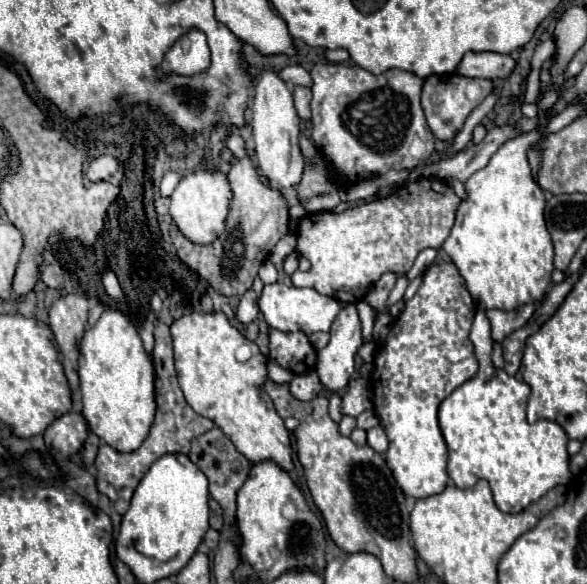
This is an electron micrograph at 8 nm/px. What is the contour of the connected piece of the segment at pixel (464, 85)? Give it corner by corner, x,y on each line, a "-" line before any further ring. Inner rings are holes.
444,74
430,76
422,88
422,108
426,114
426,122
436,140
450,142
464,126
468,114
492,92
492,82
482,78
462,78
460,74

